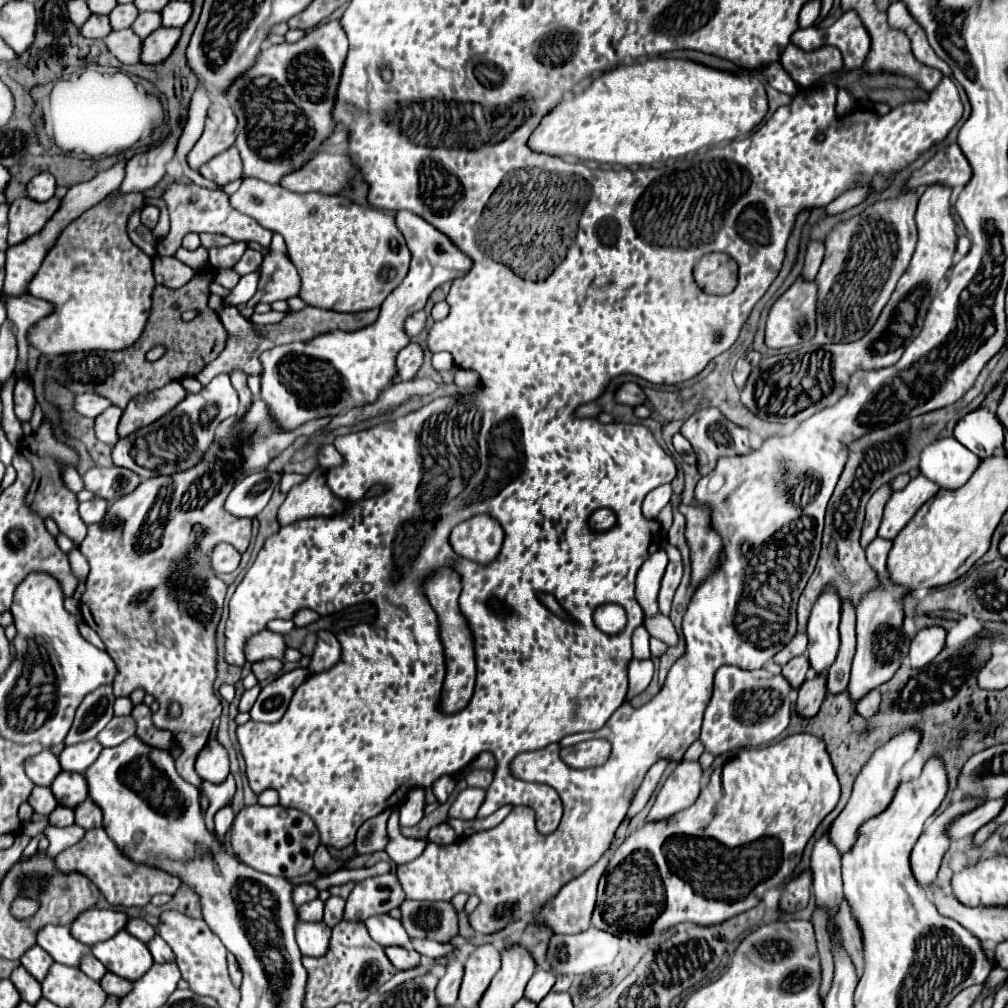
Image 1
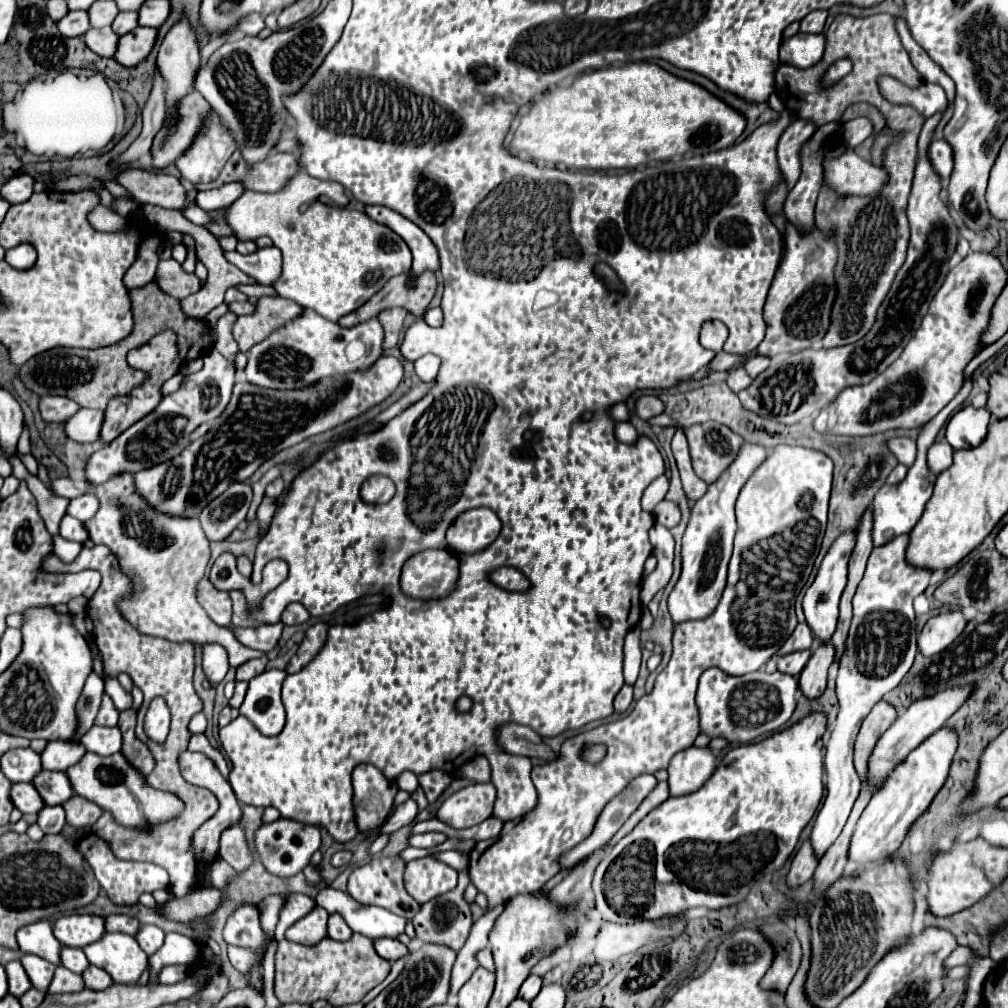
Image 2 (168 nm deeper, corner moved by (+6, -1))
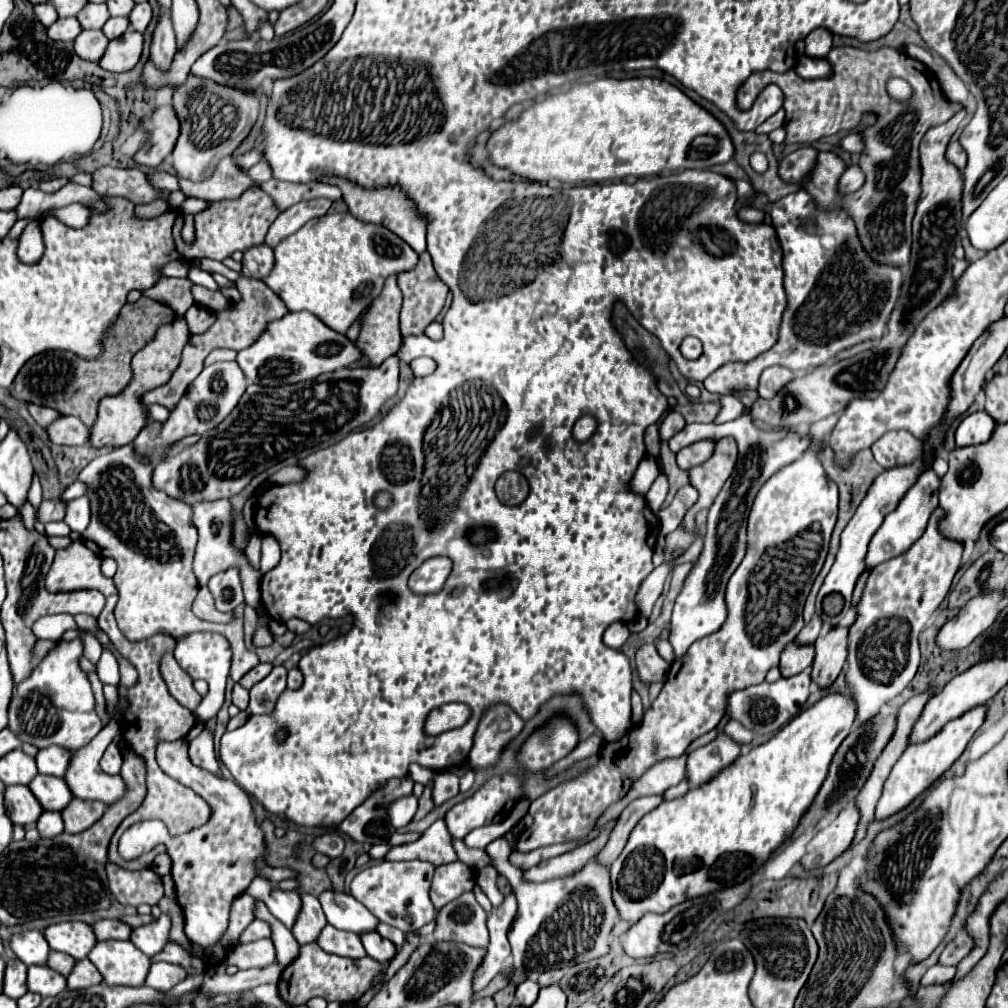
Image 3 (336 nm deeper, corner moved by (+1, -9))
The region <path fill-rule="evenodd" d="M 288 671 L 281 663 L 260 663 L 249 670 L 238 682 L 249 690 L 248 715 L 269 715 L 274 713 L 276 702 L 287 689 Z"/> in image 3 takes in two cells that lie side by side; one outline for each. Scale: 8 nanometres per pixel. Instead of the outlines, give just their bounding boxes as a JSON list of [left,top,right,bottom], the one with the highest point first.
[[238,663,275,690],[248,663,288,715]]

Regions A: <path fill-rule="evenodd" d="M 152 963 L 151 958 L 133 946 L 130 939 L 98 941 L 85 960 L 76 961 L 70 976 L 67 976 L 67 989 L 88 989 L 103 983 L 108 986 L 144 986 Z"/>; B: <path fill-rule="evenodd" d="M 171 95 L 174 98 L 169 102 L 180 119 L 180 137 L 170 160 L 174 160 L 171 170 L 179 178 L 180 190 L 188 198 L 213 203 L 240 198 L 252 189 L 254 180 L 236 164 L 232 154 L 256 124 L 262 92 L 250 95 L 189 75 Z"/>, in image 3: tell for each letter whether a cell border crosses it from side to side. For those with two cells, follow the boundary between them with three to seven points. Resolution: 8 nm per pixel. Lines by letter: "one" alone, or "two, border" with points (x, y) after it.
A: two, border (88, 957), (87, 959), (95, 967), (103, 982)
B: two, border (231, 156), (226, 156), (210, 176), (201, 181), (179, 179)

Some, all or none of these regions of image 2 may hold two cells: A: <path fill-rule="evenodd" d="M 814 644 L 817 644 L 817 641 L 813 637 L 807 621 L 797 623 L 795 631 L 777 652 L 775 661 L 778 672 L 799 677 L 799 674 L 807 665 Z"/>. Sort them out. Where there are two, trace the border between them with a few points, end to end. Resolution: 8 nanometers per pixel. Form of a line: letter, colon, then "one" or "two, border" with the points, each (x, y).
A: two, border (811, 649), (799, 649), (791, 653), (779, 655), (776, 658)

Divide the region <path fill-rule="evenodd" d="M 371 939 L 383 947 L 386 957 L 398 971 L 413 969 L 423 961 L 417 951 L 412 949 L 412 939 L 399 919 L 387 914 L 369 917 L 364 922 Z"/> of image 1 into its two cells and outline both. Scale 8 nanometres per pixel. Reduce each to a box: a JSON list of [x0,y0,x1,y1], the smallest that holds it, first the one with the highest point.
[[364,914,412,950],[384,947,423,971]]

